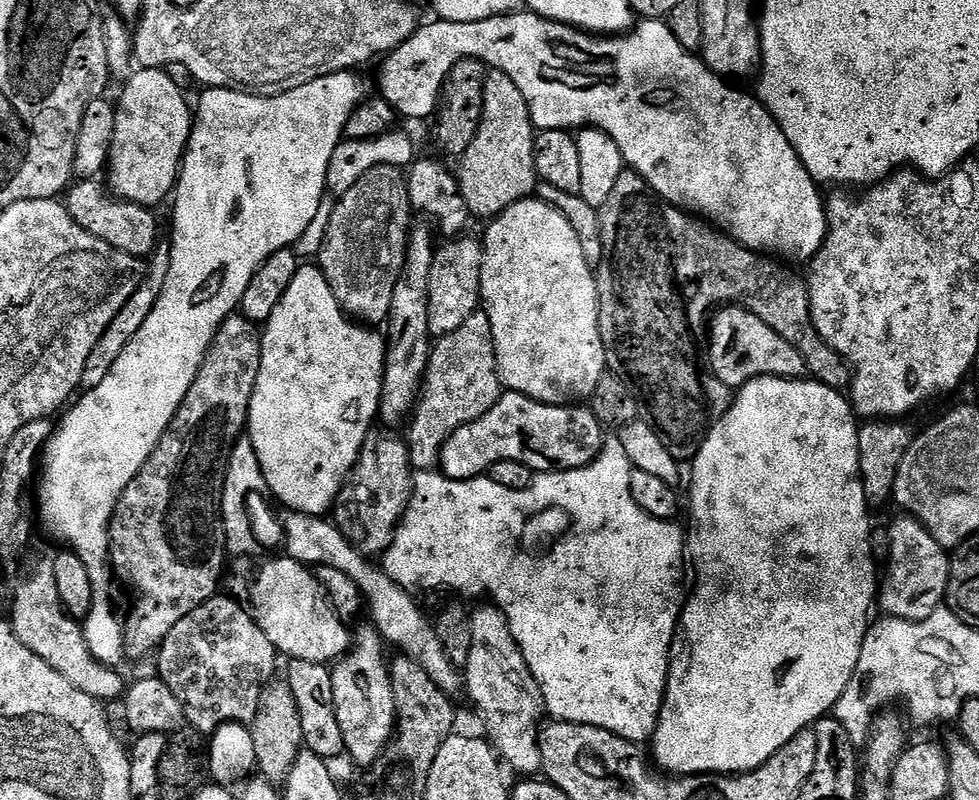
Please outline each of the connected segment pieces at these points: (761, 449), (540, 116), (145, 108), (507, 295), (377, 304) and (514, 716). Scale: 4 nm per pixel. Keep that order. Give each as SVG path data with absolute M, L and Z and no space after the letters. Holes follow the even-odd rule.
M760 376L757 380L751 380L750 383L745 384L735 393L730 410L708 431L707 438L700 443L700 448L696 451L696 459L690 464L692 468L692 529L689 527L686 532L686 552L690 557L690 568L692 564L693 570L696 571L696 585L693 588L691 585L690 595L685 599L680 613L680 622L674 641L674 655L668 661L668 689L664 691L664 705L660 708L660 720L656 724L656 733L652 735L650 741L653 756L651 759L661 773L675 778L678 776L739 776L741 772L753 772L755 768L760 768L767 760L774 758L774 754L778 754L778 750L782 750L782 746L790 743L802 730L812 728L817 720L825 719L835 709L838 698L842 698L858 666L858 654L862 654L862 642L870 627L868 615L871 614L872 608L874 612L874 605L878 600L878 572L876 576L878 563L871 552L871 532L874 520L868 517L870 505L862 490L860 451L858 450L859 433L858 417L849 397L843 391L826 386L815 378L783 380L777 376Z
M521 10L518 12L512 12L509 16L495 16L494 18L486 18L485 20L479 20L478 22L450 22L449 20L442 20L439 18L433 19L433 24L424 24L421 23L415 34L410 37L406 43L400 45L400 47L395 48L394 51L387 53L383 57L384 65L380 68L380 92L379 95L384 99L386 102L390 102L390 106L394 106L394 110L396 111L397 117L403 118L404 116L408 120L424 120L427 116L435 117L437 115L438 109L441 107L442 104L442 93L445 91L448 76L454 70L454 66L458 66L458 62L462 62L463 60L480 60L487 66L489 69L501 72L502 74L506 74L510 78L514 78L514 86L518 86L518 90L522 90L522 98L526 98L526 102L528 103L528 109L530 110L530 114L532 115L532 123L535 125L537 129L543 130L546 128L562 128L565 130L584 130L587 129L589 126L597 128L599 132L606 133L607 136L611 138L613 142L618 146L618 150L622 155L624 155L624 163L627 165L631 171L637 172L644 181L647 182L649 188L652 189L653 192L656 193L657 196L660 197L661 200L665 200L668 204L673 204L675 208L682 208L685 212L689 214L695 214L697 217L703 218L705 221L711 222L719 231L729 235L732 237L733 240L736 240L743 248L749 248L751 252L758 252L761 253L769 258L775 258L777 261L780 262L787 262L789 265L792 266L800 266L796 264L804 264L807 265L814 257L818 254L818 250L824 244L824 240L828 237L828 209L826 207L826 200L825 197L822 195L820 197L820 192L818 189L817 181L812 179L812 176L806 170L806 166L803 162L798 158L798 154L794 150L794 146L790 146L790 142L786 138L786 134L782 134L782 130L778 126L778 122L768 113L768 109L764 107L763 104L760 103L759 99L755 95L752 96L743 96L742 93L739 92L736 88L728 88L729 81L725 79L723 76L716 75L715 72L712 71L711 68L708 67L707 64L704 63L703 59L699 55L693 54L688 52L682 46L682 42L678 42L678 38L674 38L674 34L668 29L667 23L663 19L660 18L648 18L645 19L643 22L637 23L635 27L631 29L627 34L608 34L605 35L603 38L597 38L595 35L581 32L578 28L572 28L568 24L559 24L558 22L554 22L553 20L547 20L546 18L542 18L541 16L536 15L535 12L529 12L527 10ZM584 60L588 64L600 64L600 104L536 104L536 99L539 98L540 92L580 92L584 88Z
M140 68L131 73L132 81L124 88L118 99L116 113L116 129L110 157L110 173L112 172L112 188L121 200L129 200L135 204L156 206L159 200L173 195L176 181L180 174L180 165L184 162L184 153L188 150L188 139L192 133L193 109L188 109L185 89L174 86L170 82L167 71Z
M529 198L520 200L514 206L510 206L501 216L495 217L485 228L488 229L485 230L484 236L482 235L484 257L482 258L480 302L482 310L490 318L490 330L494 334L496 365L500 371L501 385L507 391L521 392L531 400L537 400L543 404L576 406L587 401L594 394L598 382L606 375L609 362L600 333L600 299L596 289L594 269L590 267L586 262L586 257L582 255L582 245L578 243L578 234L574 234L574 226L570 226L570 222L566 222L566 218L562 218L562 214L550 207L545 200Z
M378 166L335 203L336 209L324 232L318 267L326 282L330 282L334 298L338 298L341 308L351 319L365 326L383 325L392 309L394 286L398 286L402 274L410 229L414 224L405 173L394 166Z
M495 606L471 613L469 662L462 668L466 692L484 719L487 739L509 769L532 778L541 771L540 729L546 716L544 695L510 630L504 613Z

